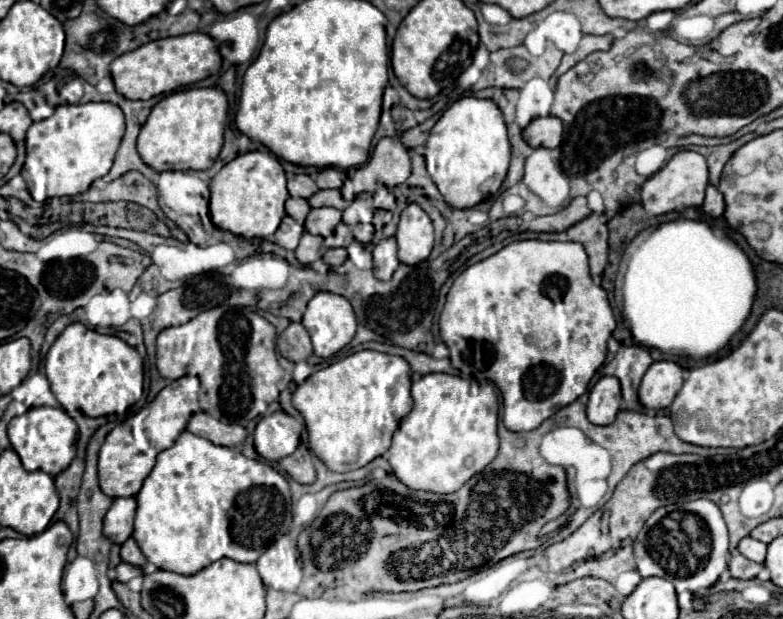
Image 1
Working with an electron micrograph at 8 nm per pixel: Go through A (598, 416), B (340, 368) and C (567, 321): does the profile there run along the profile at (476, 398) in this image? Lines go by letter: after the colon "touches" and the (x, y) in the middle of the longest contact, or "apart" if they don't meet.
A: apart
B: touches (402, 418)
C: touches (495, 388)

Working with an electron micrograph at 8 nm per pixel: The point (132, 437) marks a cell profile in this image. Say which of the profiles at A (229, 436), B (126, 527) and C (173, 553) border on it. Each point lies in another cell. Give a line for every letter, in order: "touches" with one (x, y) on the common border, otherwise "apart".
A: touches (191, 417)
B: touches (123, 496)
C: touches (155, 462)

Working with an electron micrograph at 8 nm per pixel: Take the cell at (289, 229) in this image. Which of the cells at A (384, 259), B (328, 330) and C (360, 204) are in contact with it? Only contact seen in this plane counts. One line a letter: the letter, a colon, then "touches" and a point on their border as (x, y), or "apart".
A: apart
B: apart
C: apart

